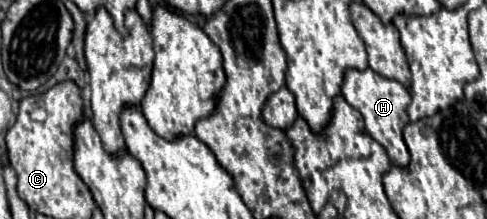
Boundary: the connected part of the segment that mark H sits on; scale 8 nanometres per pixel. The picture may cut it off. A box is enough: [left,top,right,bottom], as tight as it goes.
[341,69,411,167]

